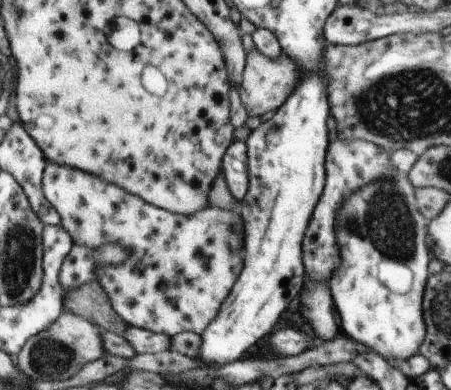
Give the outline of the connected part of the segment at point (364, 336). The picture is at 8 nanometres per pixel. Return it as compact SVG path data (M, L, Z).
M396 169L395 175L373 181L351 193L340 209L337 233L341 233L343 261L335 277L329 281L329 287L341 317L342 333L363 343L383 359L409 359L419 353L419 347L427 335L422 303L432 261L428 221L418 207L416 187L407 174Z

